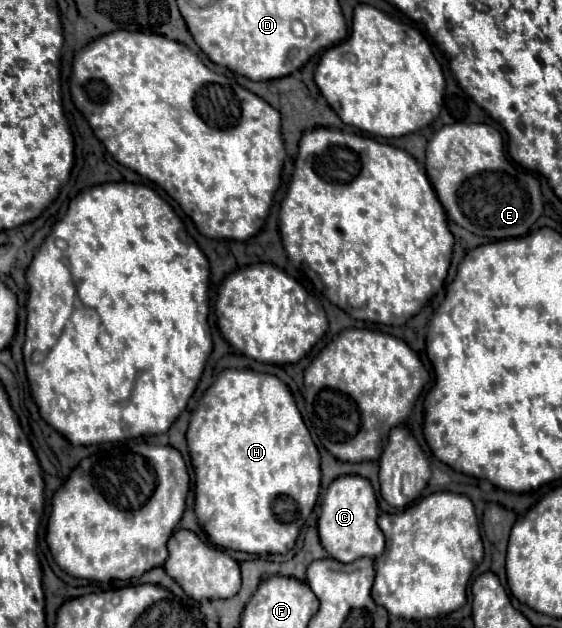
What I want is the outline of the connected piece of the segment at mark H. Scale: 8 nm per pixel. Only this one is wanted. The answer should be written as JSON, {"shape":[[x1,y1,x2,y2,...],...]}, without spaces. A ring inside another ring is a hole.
{"shape":[[224,371,202,395,186,433,194,475,194,513,208,539,242,553,286,553,294,547,302,523,310,517,321,488,320,455,288,387,274,375]]}

